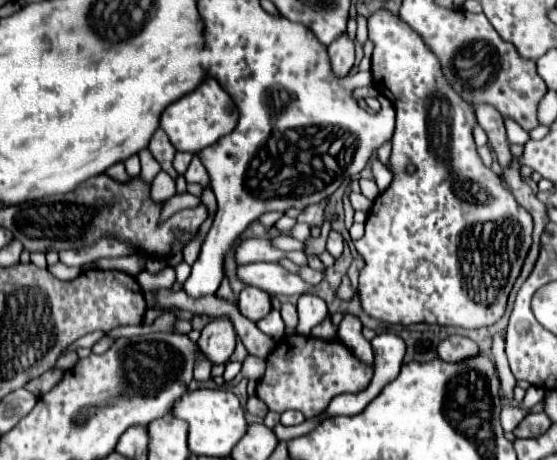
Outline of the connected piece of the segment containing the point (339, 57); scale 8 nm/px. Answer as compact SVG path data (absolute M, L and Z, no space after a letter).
M348 35L340 37L328 47L328 57L332 65L332 73L336 77L346 77L354 65L354 43L350 43Z

